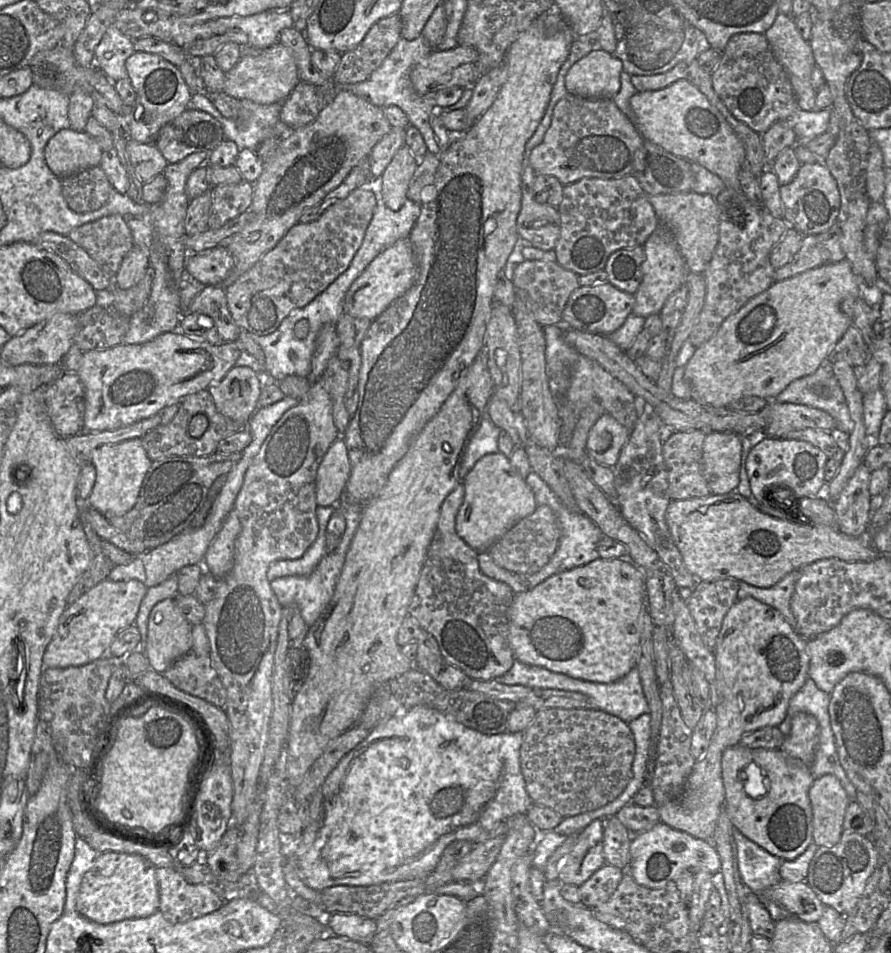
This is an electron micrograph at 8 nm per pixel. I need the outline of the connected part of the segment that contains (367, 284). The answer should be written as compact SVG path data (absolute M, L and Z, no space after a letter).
M409 237L401 238L381 251L353 281L344 297L343 313L373 320L413 285L416 274L417 266Z

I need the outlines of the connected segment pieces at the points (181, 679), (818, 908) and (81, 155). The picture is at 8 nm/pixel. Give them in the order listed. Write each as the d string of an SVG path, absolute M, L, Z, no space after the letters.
M189 652L161 674L179 690L224 709L226 689L212 665L210 655L198 656Z
M781 881L762 894L804 922L817 923L825 908L825 905L806 881Z
M68 128L60 130L48 141L44 156L49 169L62 180L99 166L102 149L84 131L77 132Z

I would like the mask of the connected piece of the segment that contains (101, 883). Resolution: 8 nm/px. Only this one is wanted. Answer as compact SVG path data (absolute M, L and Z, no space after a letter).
M119 852L98 853L92 867L85 873L76 901L77 911L98 924L111 924L126 919L145 918L159 911L159 890L156 868L140 855Z

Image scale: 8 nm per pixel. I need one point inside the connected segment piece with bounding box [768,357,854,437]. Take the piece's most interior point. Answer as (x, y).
(821, 390)

